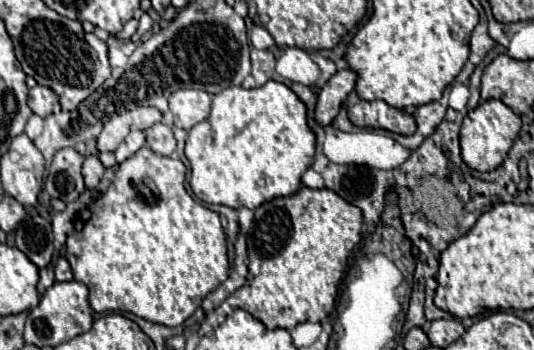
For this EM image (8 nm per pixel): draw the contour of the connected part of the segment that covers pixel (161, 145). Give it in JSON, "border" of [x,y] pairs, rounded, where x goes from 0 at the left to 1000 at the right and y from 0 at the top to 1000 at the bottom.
{"border":[[[290,351],[287,363],[272,374],[272,391],[275,391],[275,420],[287,426],[290,437],[313,443],[313,449],[328,437],[328,391],[324,391],[320,363],[305,351]]]}

